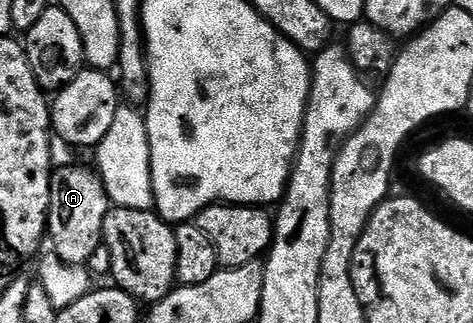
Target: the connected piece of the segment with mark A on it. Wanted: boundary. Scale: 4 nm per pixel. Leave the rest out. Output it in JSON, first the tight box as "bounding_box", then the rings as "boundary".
{"bounding_box":[48,167,111,265],"boundary":[[[61,167],[49,176],[49,225],[48,242],[53,242],[52,254],[70,265],[88,264],[91,253],[103,246],[101,230],[111,202],[105,191],[104,182],[96,170],[85,167]]]}

